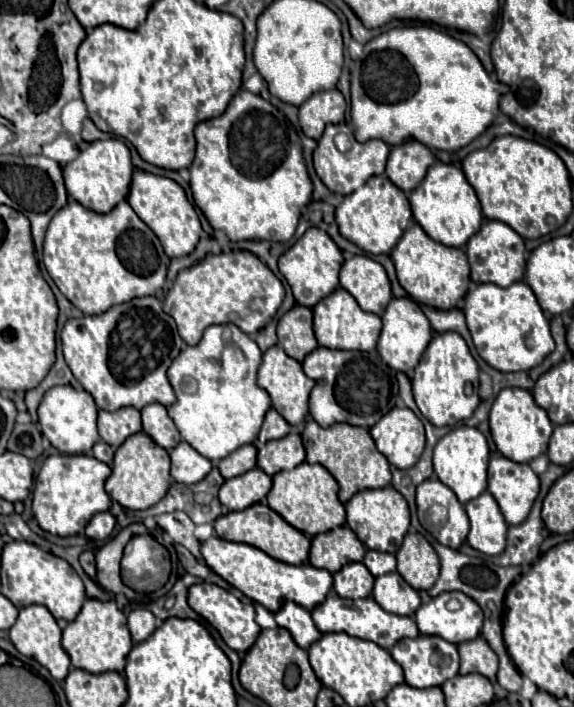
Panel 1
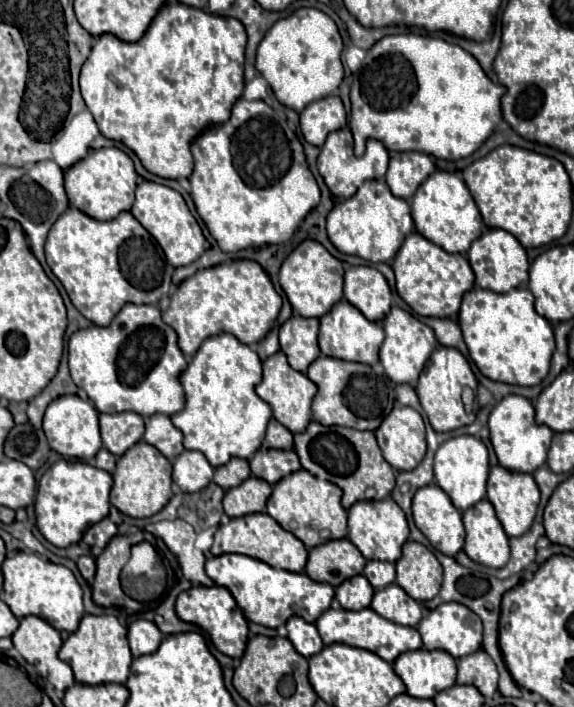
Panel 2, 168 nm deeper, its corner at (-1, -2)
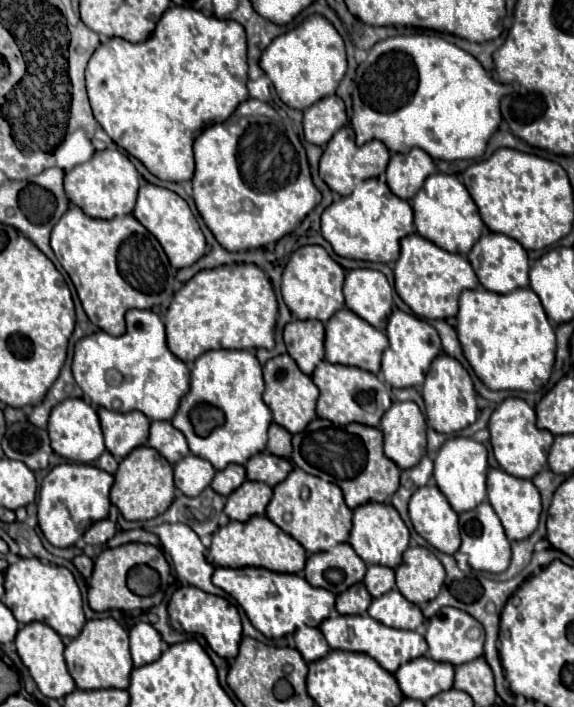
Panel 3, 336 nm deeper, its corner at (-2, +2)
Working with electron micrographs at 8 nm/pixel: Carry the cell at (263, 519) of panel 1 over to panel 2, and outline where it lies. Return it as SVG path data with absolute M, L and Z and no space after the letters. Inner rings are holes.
M265 512L247 514L241 518L231 518L229 524L217 528L215 542L211 546L211 554L219 556L219 554L229 554L229 552L245 554L245 556L257 558L261 562L267 562L273 568L281 568L281 570L289 570L289 572L303 572L303 568L307 564L305 544L299 538L295 538L291 532L283 530L279 526L279 522L273 520Z

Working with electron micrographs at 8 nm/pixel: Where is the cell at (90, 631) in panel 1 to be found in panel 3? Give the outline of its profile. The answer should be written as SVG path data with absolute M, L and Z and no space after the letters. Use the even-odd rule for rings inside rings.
M90 620L84 624L82 632L66 646L66 664L70 676L80 690L102 690L102 688L128 688L130 672L134 668L128 650L128 632L114 620Z

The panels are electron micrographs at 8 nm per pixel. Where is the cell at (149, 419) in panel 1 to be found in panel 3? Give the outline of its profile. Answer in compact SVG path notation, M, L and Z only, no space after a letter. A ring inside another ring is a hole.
M154 420L152 422L148 446L154 448L154 450L158 450L170 464L180 462L180 458L184 458L184 456L190 454L184 434L180 434L180 430L176 430L166 420Z

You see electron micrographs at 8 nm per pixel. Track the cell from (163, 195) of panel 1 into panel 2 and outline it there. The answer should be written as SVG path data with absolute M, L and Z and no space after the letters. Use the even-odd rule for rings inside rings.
M143 180L135 190L135 202L133 202L131 214L159 242L159 246L167 254L167 262L171 262L171 266L175 266L175 268L177 266L187 266L203 254L205 236L203 236L197 220L189 212L183 196L177 190L173 190L169 186L163 186L163 184L157 184L157 182Z

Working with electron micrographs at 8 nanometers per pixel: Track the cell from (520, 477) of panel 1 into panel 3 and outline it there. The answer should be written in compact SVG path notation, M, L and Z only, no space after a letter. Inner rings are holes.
M500 468L490 470L488 472L488 500L494 508L494 512L498 514L500 522L504 526L504 532L510 540L524 540L536 530L540 512L542 512L542 504L540 504L540 494L538 494L536 486L532 484L532 480L514 478Z

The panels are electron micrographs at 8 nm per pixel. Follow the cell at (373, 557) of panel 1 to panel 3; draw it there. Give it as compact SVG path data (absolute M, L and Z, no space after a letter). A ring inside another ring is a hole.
M368 566L364 576L364 586L372 598L394 590L394 570L386 566Z

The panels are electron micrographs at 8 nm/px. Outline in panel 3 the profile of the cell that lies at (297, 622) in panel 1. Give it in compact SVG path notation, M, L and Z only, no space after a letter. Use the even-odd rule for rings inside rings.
M310 626L298 628L294 634L294 642L296 642L296 650L302 654L302 658L306 662L320 660L330 652L328 642L324 640L324 636L318 628L310 628Z

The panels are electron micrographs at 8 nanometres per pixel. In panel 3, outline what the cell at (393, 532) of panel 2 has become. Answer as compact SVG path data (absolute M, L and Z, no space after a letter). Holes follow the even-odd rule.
M364 504L354 510L354 526L350 532L348 544L356 550L356 554L366 562L366 564L378 564L378 566L388 566L396 568L402 564L402 554L408 548L410 532L406 524L402 522L400 514L392 504Z

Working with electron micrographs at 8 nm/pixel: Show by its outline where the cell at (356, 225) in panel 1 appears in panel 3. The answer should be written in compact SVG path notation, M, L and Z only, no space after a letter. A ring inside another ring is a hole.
M380 178L364 180L350 196L332 202L322 212L322 236L338 256L352 260L396 262L400 256L400 240L412 232L412 206L406 200L396 198Z

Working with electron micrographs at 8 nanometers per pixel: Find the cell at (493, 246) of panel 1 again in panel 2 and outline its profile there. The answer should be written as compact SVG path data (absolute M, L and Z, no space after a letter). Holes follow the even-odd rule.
M487 228L469 248L467 260L475 272L475 284L479 288L495 290L495 292L507 292L511 288L523 286L527 282L529 272L529 258L525 248L519 244L519 240L501 228Z

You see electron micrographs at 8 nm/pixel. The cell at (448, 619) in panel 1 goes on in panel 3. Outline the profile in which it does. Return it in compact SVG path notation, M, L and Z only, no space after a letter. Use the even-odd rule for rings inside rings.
M440 608L438 614L428 620L426 642L428 642L428 658L436 662L448 662L452 666L460 666L484 654L484 628L480 626L480 622L476 622L476 618L472 618L470 614L464 614L462 610ZM470 630L472 630L472 636L468 636Z

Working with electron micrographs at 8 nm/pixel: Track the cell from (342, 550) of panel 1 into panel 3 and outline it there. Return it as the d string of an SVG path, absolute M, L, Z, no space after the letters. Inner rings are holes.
M336 544L328 552L310 554L304 568L304 576L312 586L330 590L334 596L362 582L364 572L366 564L350 544Z

